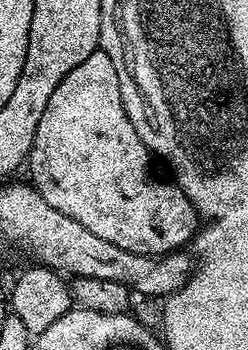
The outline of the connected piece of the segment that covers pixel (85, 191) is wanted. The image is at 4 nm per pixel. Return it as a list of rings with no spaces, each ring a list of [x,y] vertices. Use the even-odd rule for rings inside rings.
[[[97,50],[94,54],[90,54],[90,58],[86,58],[86,62],[74,66],[74,70],[70,70],[70,74],[66,74],[66,78],[58,82],[54,94],[50,94],[50,102],[46,102],[46,110],[38,121],[38,134],[34,134],[34,146],[26,161],[26,172],[32,175],[30,177],[32,187],[38,194],[42,194],[42,198],[46,198],[46,202],[50,202],[50,206],[54,206],[54,210],[74,218],[74,222],[82,222],[82,226],[86,226],[86,230],[91,230],[93,234],[98,234],[98,238],[103,238],[106,242],[114,242],[114,246],[122,246],[122,250],[130,250],[134,254],[165,256],[168,252],[183,249],[195,237],[198,231],[198,217],[196,207],[175,182],[169,182],[167,179],[159,180],[152,173],[152,163],[154,163],[153,157],[142,142],[142,138],[138,138],[138,130],[134,130],[130,118],[126,118],[126,110],[122,106],[122,90],[118,90],[118,73],[114,71],[114,62],[110,62],[104,51]]]

